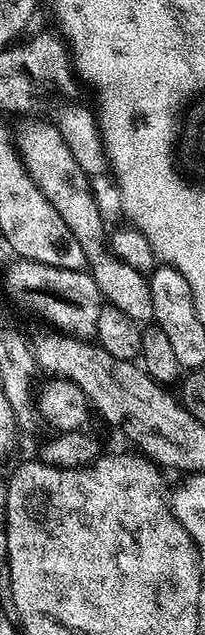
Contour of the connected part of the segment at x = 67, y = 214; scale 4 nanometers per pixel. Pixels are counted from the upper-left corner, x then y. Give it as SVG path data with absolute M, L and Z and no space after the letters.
M42 119L24 124L18 131L18 137L16 135L16 148L22 168L29 173L40 193L48 197L56 213L64 217L64 225L72 229L72 237L80 241L86 267L96 281L103 300L109 306L120 309L120 313L128 313L128 317L132 317L132 321L139 325L146 325L146 322L149 324L154 318L149 278L126 265L111 251L106 223L102 220L102 211L94 200L93 189L90 188L91 180L80 169L80 165L76 165L76 157L72 157L68 145L64 145L64 137L60 137L57 126L53 122L45 123Z

